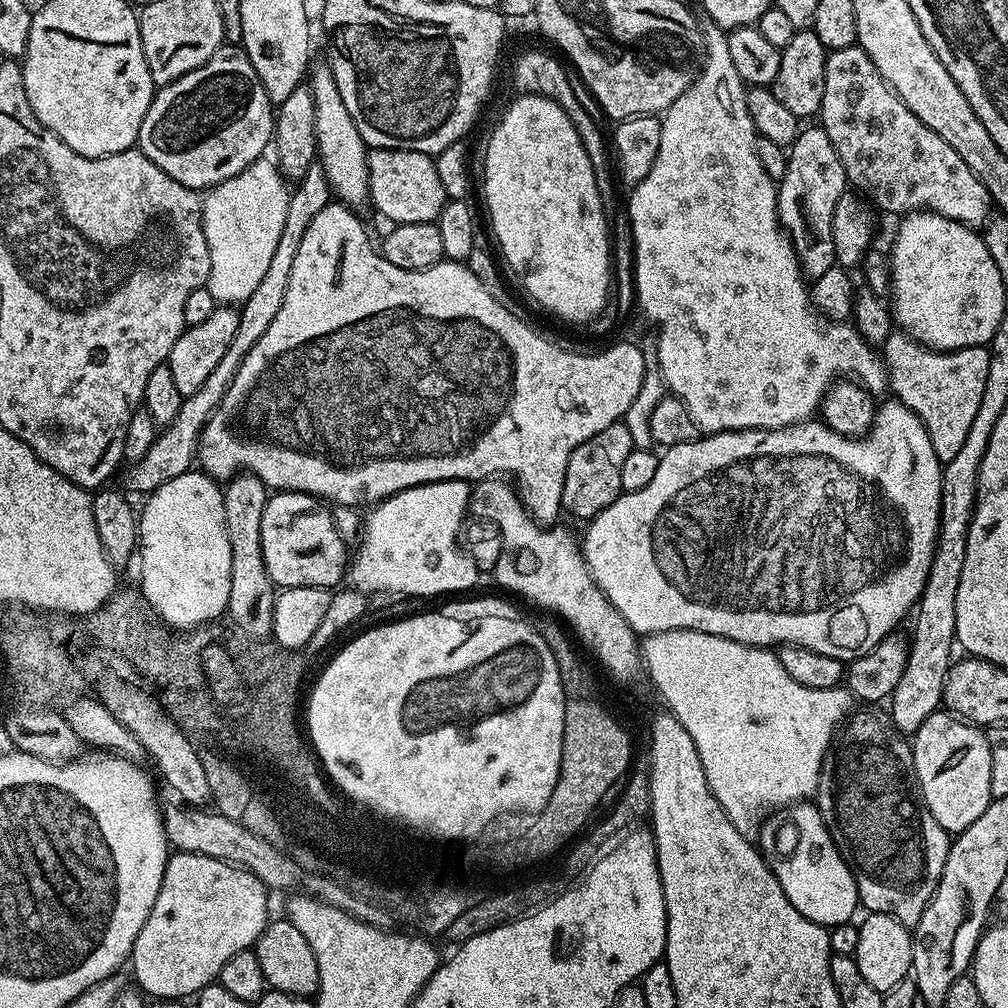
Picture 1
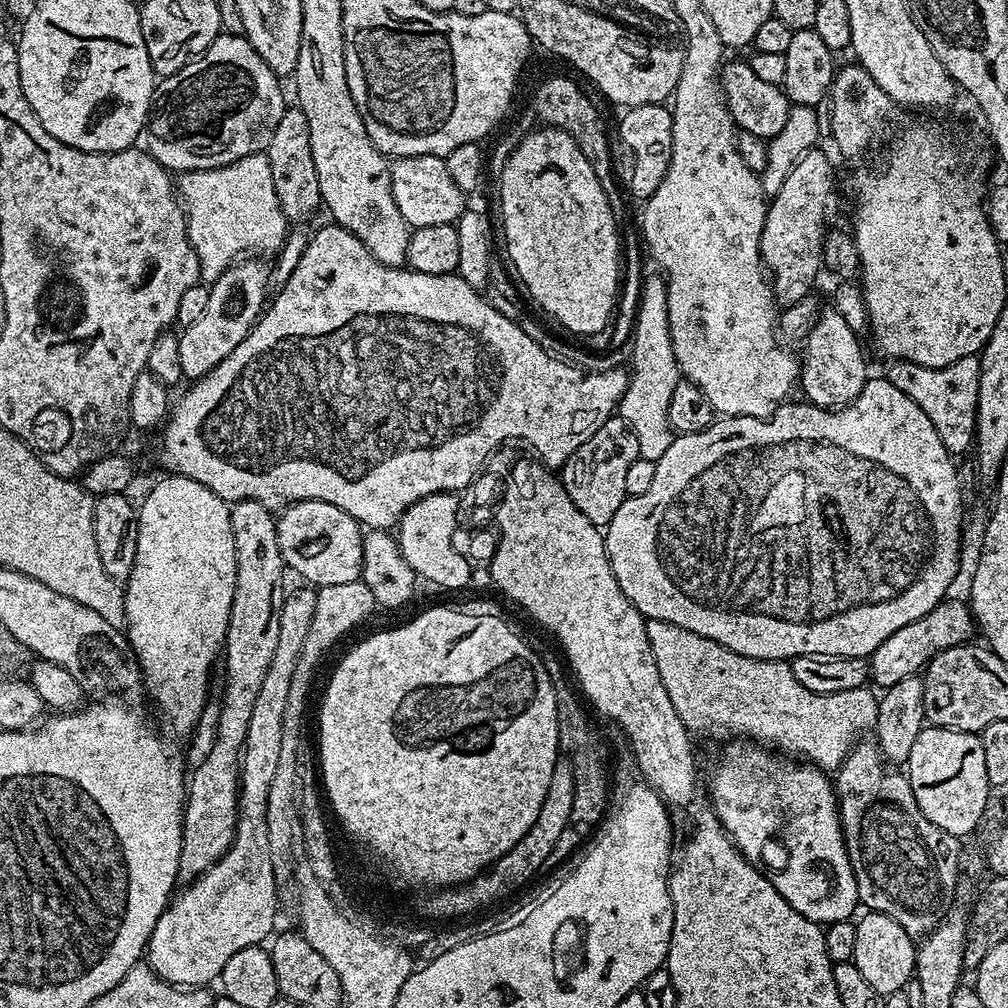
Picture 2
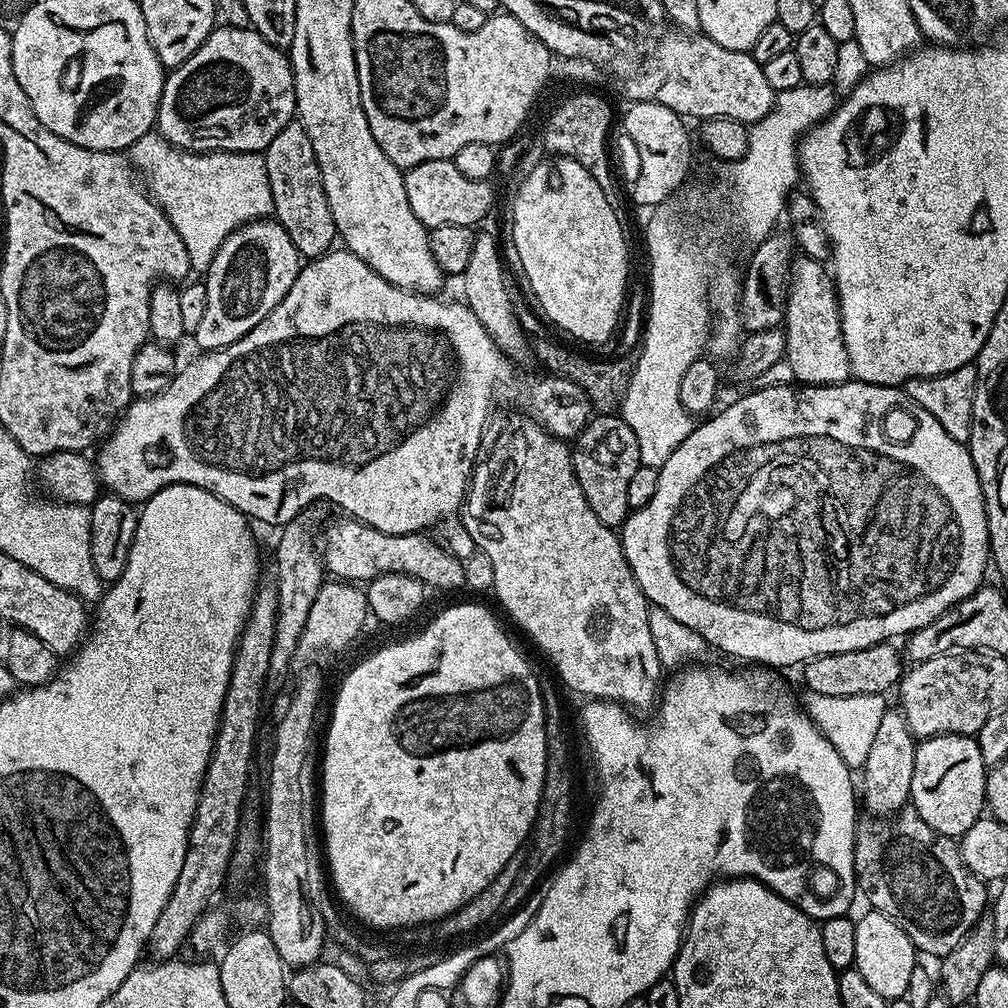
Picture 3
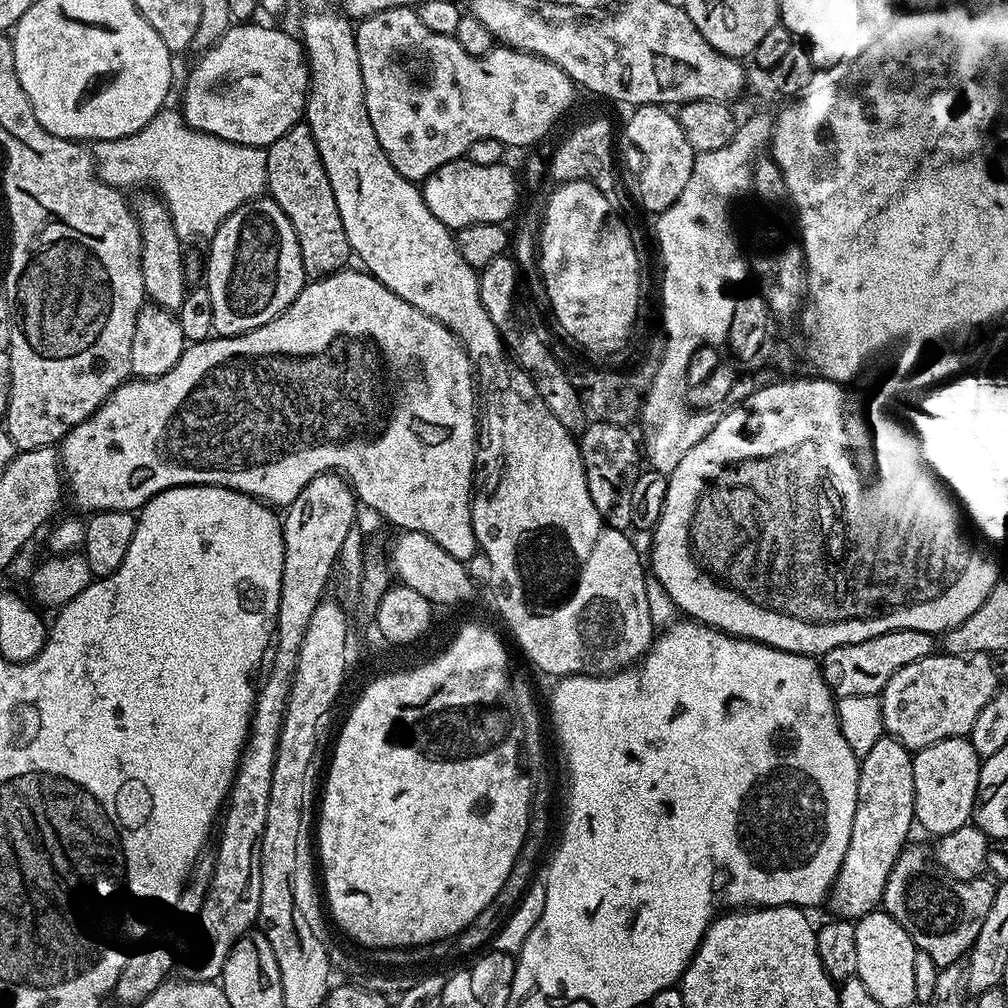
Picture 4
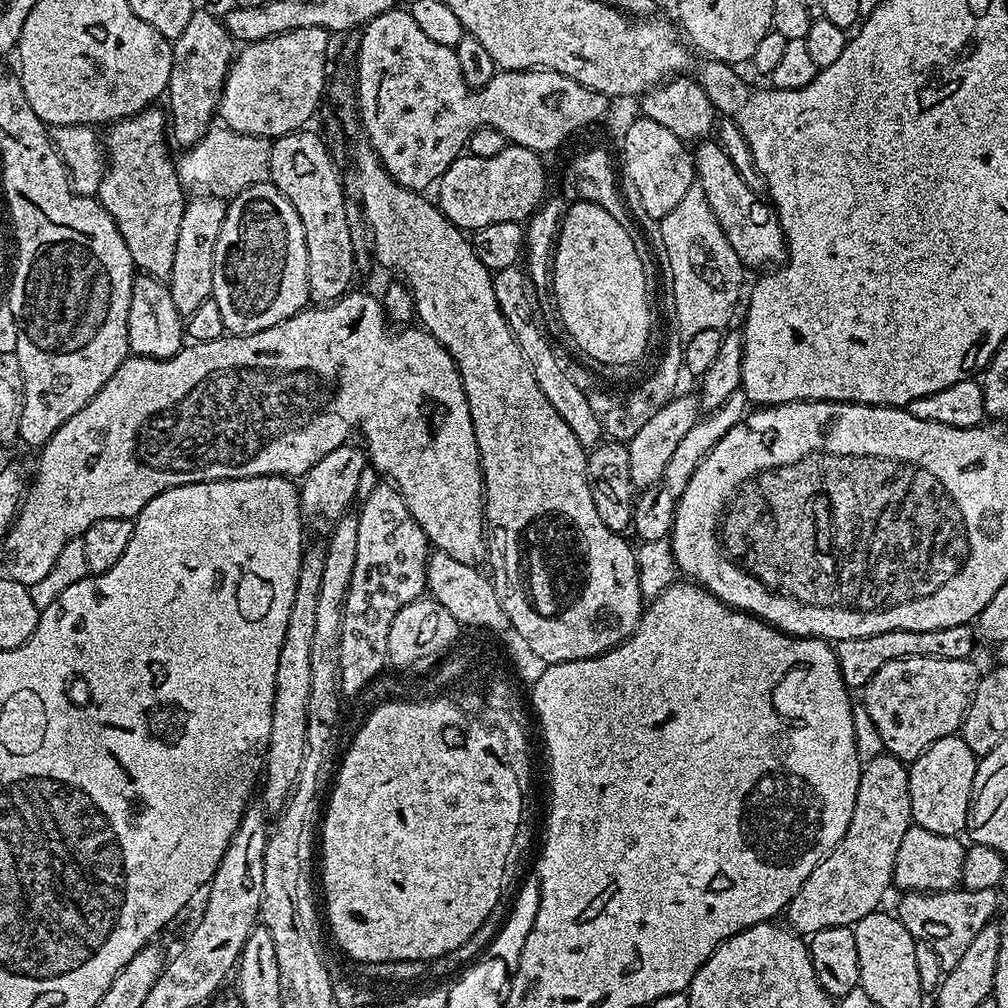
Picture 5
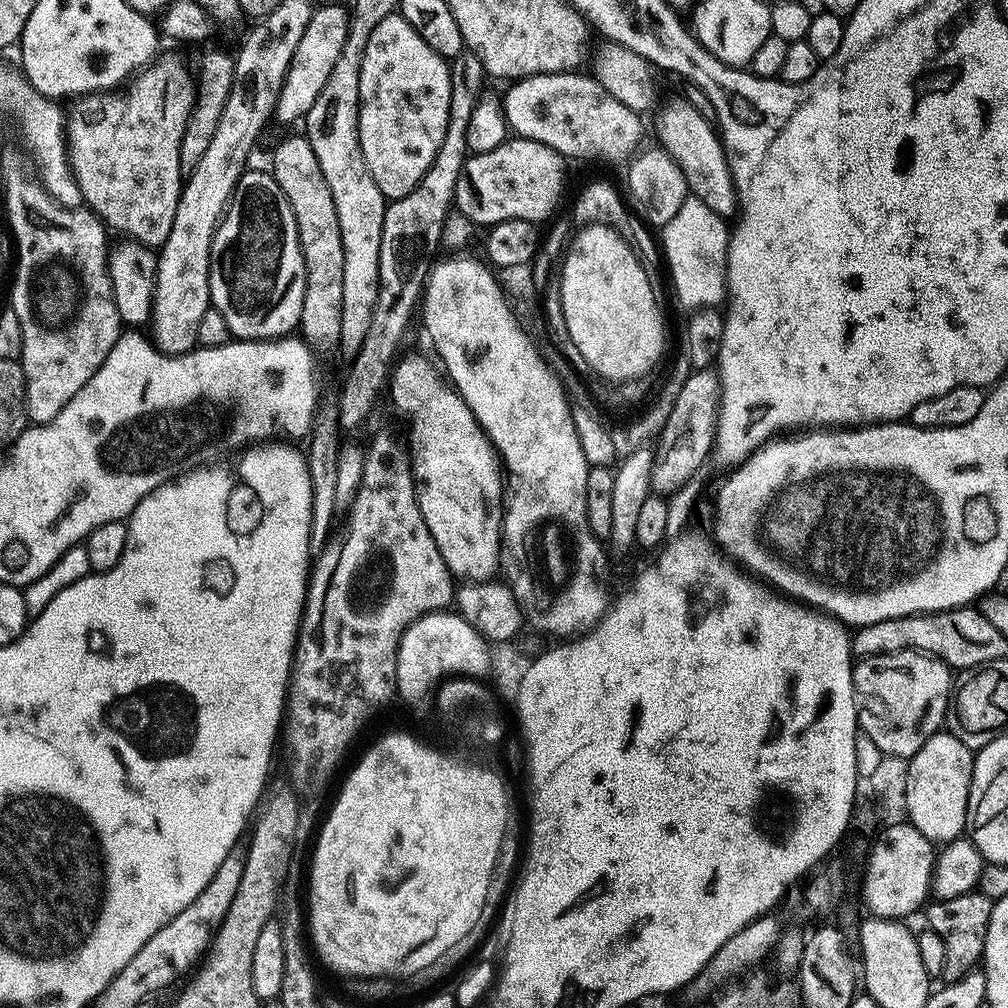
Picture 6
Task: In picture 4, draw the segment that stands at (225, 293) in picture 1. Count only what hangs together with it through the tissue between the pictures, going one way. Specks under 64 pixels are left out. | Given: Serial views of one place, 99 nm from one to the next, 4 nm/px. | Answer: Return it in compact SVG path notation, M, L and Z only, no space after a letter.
M172 106L161 108L154 118L150 118L150 122L146 122L146 126L142 126L142 130L126 138L97 140L91 145L90 151L96 178L103 184L121 190L140 188L145 184L148 187L145 189L159 196L172 215L172 225L178 238L185 245L195 240L207 241L227 216L251 200L263 197L268 187L268 153L265 149L226 142L217 136L194 130Z

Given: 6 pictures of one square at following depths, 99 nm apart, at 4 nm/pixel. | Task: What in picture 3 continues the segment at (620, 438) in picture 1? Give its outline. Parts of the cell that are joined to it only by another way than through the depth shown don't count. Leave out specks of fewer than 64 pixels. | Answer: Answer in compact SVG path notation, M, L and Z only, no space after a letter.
M596 414L589 419L579 436L575 437L570 451L578 486L582 486L586 502L590 502L590 510L598 514L598 522L607 528L619 529L630 511L626 502L630 478L634 478L634 470L642 467L634 430L626 426L623 416L619 414Z

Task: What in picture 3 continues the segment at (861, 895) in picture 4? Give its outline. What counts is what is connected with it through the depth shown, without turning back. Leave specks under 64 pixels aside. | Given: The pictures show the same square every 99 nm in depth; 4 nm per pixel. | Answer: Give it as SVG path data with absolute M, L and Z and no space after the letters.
M890 710L882 714L882 722L878 725L874 743L870 745L870 754L862 769L862 804L869 808L869 813L884 818L895 814L909 803L914 778L914 758L916 757L917 737L912 735L910 726L906 726L906 718L899 710Z

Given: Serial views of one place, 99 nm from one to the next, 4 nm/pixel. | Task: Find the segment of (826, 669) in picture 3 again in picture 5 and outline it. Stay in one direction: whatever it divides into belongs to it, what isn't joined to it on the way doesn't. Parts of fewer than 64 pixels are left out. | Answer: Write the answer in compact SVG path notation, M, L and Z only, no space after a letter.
M959 624L958 626L946 626L942 630L902 630L901 628L895 628L889 632L874 634L866 638L837 640L834 647L836 649L838 670L842 674L845 686L849 690L862 690L870 682L870 678L874 678L874 674L878 670L882 670L882 666L886 666L886 662L894 662L907 656L925 656L926 658L942 658L943 660L966 660L973 655L971 652L976 648L976 640L978 641L977 633L969 625Z

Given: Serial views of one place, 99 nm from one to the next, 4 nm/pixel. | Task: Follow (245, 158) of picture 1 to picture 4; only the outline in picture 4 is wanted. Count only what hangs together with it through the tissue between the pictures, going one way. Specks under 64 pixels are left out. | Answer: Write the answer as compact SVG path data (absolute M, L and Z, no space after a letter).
M233 23L220 41L199 53L200 61L184 84L182 115L194 130L226 142L267 149L305 115L308 58L295 35L256 23Z

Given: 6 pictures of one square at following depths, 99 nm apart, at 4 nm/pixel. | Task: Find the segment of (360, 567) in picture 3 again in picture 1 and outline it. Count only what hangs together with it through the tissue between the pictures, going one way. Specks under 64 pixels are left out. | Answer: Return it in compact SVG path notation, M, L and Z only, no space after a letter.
M286 491L269 495L262 514L262 552L266 570L273 585L280 588L294 586L337 587L348 570L348 548L338 534L331 509L317 497L305 492Z

